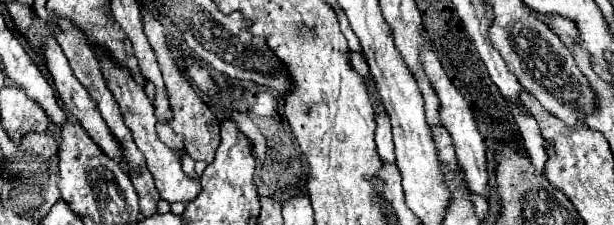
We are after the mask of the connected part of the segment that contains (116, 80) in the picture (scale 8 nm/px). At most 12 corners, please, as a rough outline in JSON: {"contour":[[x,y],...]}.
{"contour":[[97,54],[161,198],[189,202],[199,180],[157,138],[143,86]]}

